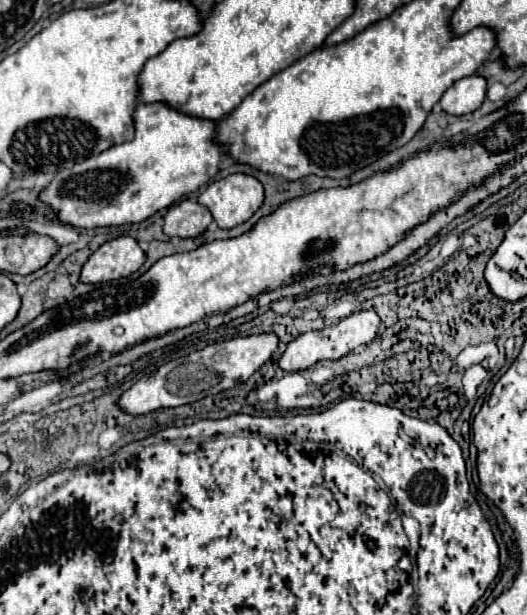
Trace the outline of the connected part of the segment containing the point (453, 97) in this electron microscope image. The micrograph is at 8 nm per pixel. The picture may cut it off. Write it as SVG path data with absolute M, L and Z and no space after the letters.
M479 74L461 78L453 86L449 86L449 90L445 90L445 94L441 96L441 108L453 116L469 114L483 104L485 90L487 80Z

